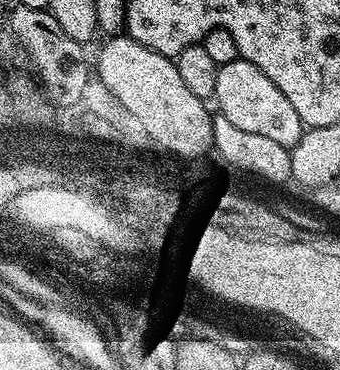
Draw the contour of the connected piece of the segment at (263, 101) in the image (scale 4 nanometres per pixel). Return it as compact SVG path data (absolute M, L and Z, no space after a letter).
M240 57L217 68L213 99L215 104L217 103L216 110L223 117L227 117L231 125L245 130L246 133L259 133L260 136L290 149L300 141L307 130L305 124L301 122L299 113L295 113L291 101L283 97L279 85L275 85L271 77L259 73L259 69L251 65L251 61Z

